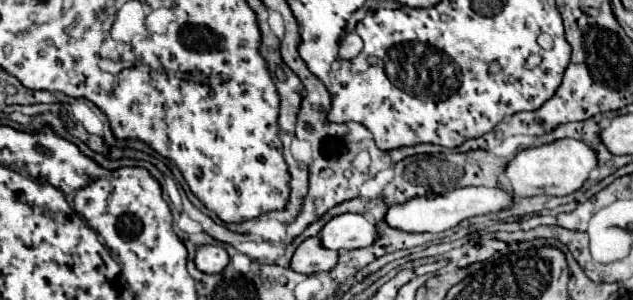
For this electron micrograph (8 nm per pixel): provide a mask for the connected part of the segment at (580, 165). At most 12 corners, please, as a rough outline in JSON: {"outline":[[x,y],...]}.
{"outline":[[566,138],[520,152],[506,168],[514,196],[566,196],[598,166]]}

